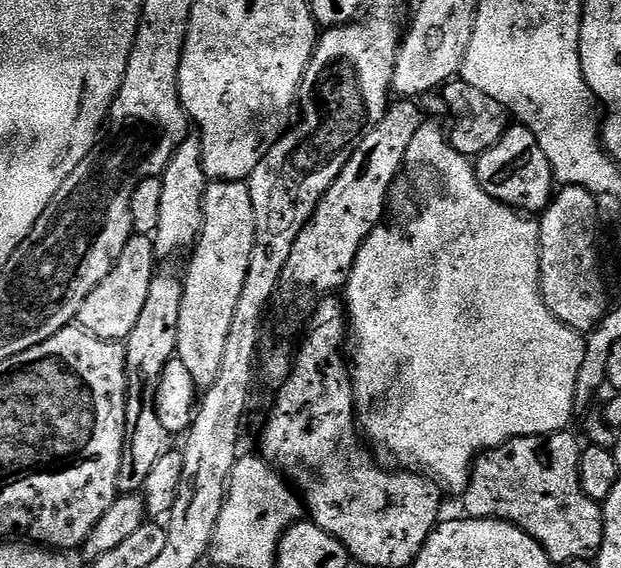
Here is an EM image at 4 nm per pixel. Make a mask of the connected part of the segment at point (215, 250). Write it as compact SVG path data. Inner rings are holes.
M217 180L204 190L204 225L200 237L191 249L192 261L188 273L183 273L184 293L178 310L178 342L175 359L181 360L190 370L197 389L205 390L218 382L222 358L226 354L226 338L230 338L230 326L234 323L234 310L238 310L238 297L246 286L246 270L250 270L250 254L256 245L256 219L254 202L250 198L247 183L239 180Z

